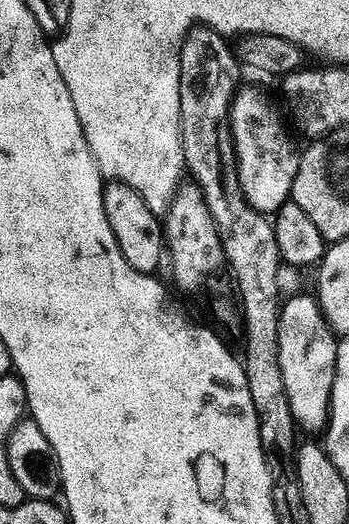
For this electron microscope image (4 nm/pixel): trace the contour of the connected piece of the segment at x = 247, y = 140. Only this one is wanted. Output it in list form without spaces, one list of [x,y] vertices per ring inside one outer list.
[[[248,86],[234,92],[229,105],[229,122],[239,189],[256,211],[265,216],[273,215],[290,195],[294,159],[288,134],[269,100],[258,89]]]

